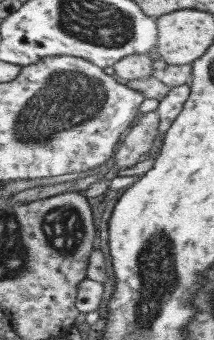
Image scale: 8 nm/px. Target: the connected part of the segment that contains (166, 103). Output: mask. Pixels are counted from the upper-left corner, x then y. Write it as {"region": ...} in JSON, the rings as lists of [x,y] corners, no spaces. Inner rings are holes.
{"region":[[[188,83],[179,87],[173,87],[169,95],[160,101],[159,106],[155,110],[160,114],[160,130],[154,142],[154,147],[149,153],[150,157],[155,157],[155,159],[158,157],[161,147],[164,145],[167,132],[171,129],[173,122],[178,118],[178,115],[184,108],[185,99],[189,95],[189,90]]]}

